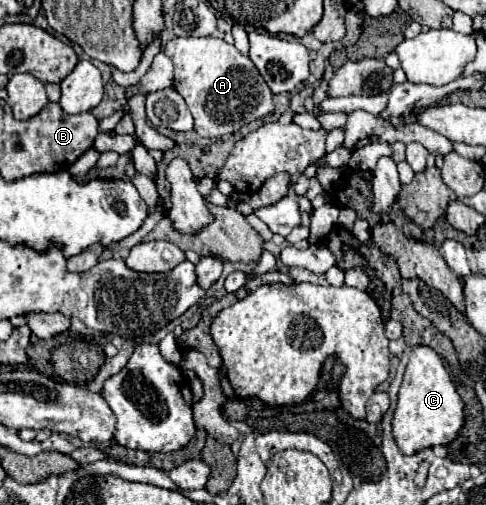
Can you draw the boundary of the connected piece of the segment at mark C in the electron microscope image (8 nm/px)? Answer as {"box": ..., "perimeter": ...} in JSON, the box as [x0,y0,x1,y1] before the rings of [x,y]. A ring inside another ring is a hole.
{"box":[393,345,463,455],"perimeter":[[[417,345],[411,351],[409,365],[399,387],[397,409],[393,415],[393,437],[405,455],[413,455],[425,447],[447,445],[463,425],[463,401],[455,391],[453,379],[447,373],[443,359],[427,345]]]}

